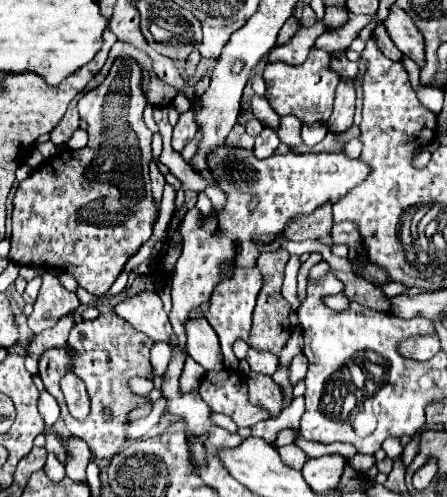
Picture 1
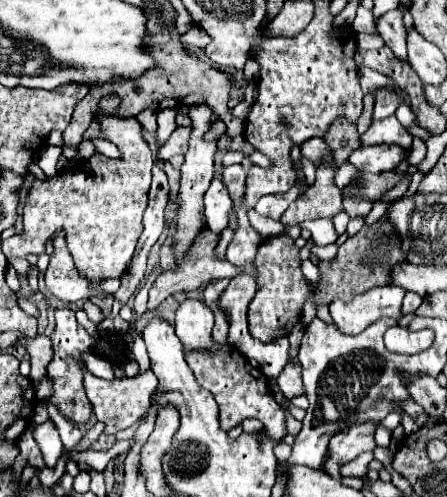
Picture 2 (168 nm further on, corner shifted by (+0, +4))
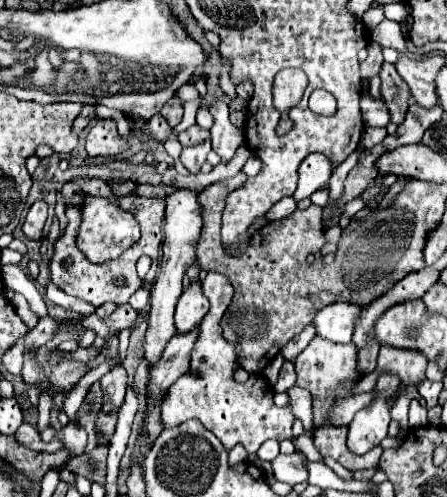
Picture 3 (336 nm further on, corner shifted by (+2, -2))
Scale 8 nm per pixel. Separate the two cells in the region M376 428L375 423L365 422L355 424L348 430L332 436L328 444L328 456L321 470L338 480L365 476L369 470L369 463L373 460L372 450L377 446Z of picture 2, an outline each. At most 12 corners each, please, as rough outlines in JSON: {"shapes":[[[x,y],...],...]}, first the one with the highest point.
{"shapes":[[[375,423],[332,436],[321,470],[344,480],[340,467],[377,446]],[[373,452],[359,454],[340,467],[340,475],[362,478],[369,470]]]}

